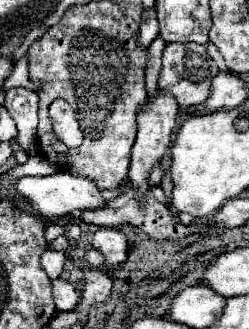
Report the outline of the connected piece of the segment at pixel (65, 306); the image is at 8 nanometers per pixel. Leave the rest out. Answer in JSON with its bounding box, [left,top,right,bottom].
[53,278,81,310]

